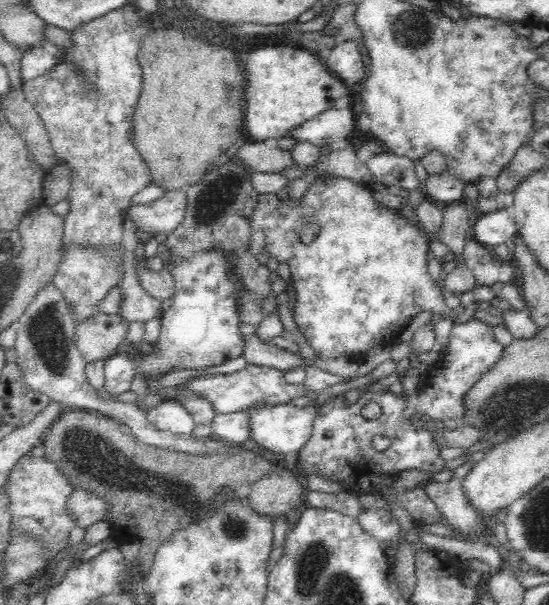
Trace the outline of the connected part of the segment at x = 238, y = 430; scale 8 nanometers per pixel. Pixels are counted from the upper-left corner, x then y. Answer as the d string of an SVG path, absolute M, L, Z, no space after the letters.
M248 412L216 414L210 425L214 438L231 445L251 439Z

